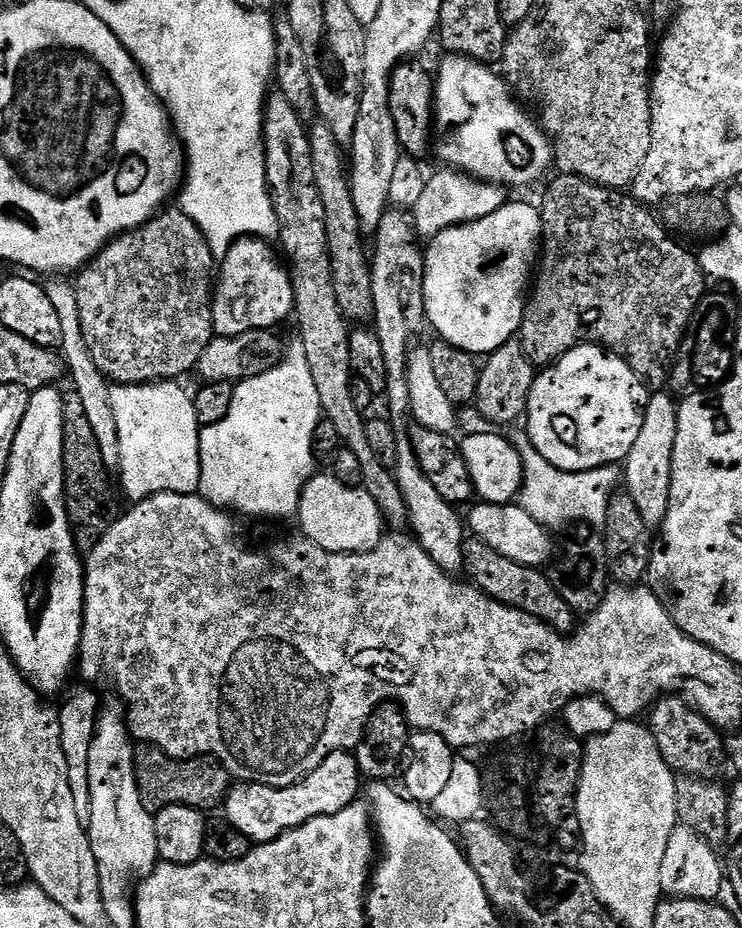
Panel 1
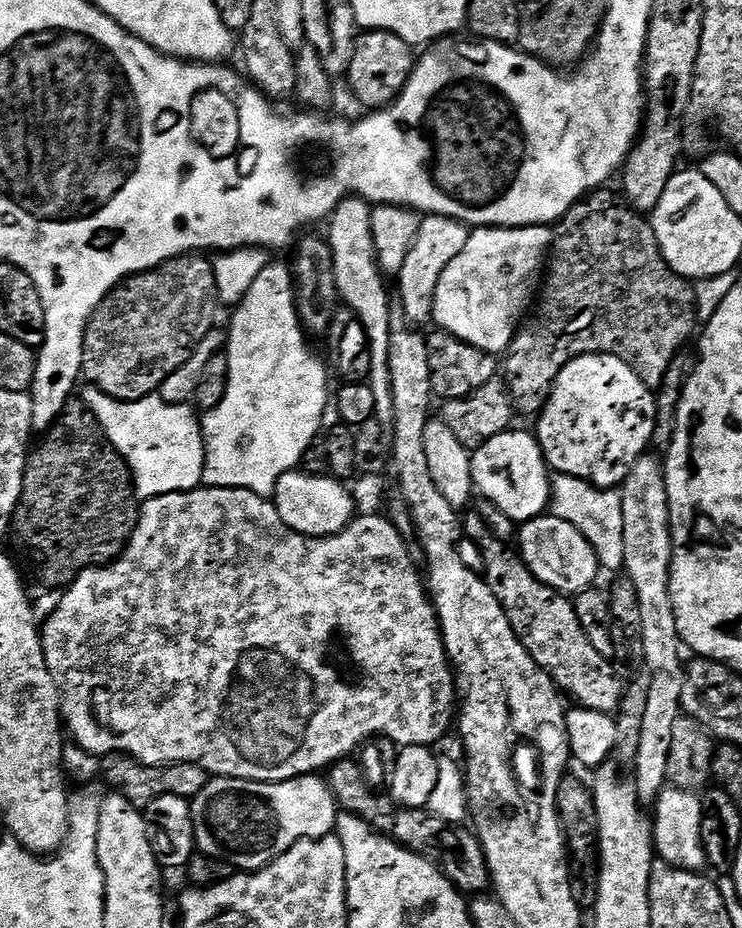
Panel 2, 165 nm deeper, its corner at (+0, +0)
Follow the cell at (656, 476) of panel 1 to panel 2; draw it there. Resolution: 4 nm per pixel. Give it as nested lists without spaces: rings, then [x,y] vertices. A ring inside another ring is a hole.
[[[652,454],[640,456],[618,491],[622,498],[622,546],[626,546],[623,571],[637,590],[638,605],[642,612],[642,640],[639,645],[646,650],[651,675],[641,745],[634,763],[634,783],[641,801],[652,802],[660,795],[668,778],[674,722],[678,722],[682,715],[680,699],[685,669],[682,660],[680,664],[682,641],[678,634],[678,622],[674,618],[672,598],[668,593],[672,573],[672,527],[663,463],[655,460]]]

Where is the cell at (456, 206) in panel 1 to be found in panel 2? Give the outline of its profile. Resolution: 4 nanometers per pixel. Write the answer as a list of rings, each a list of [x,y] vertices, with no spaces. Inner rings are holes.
[[[425,215],[420,221],[418,238],[414,238],[414,246],[410,246],[410,254],[406,254],[406,262],[398,274],[400,280],[400,304],[404,317],[413,325],[424,326],[427,320],[433,319],[434,298],[438,290],[438,282],[442,278],[442,270],[462,254],[462,246],[466,246],[470,235],[469,225],[461,220],[451,220],[445,216]]]

